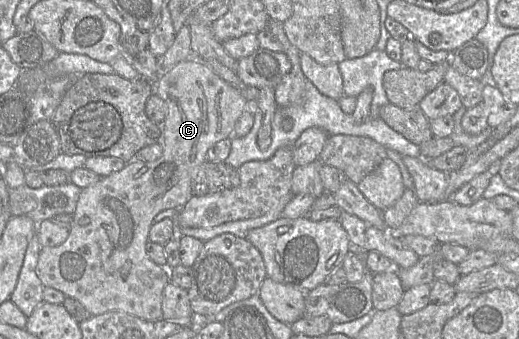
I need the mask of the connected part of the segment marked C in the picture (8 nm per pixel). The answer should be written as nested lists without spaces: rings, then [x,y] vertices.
[[[192,60],[181,61],[169,69],[166,73],[162,74],[155,85],[155,93],[166,104],[166,117],[164,122],[161,124],[161,142],[163,148],[163,154],[161,157],[155,161],[139,161],[134,159],[127,162],[122,170],[114,172],[108,176],[101,177],[94,185],[82,189],[73,214],[73,223],[67,240],[59,246],[43,247],[39,253],[37,275],[44,287],[52,287],[61,291],[65,296],[78,300],[91,316],[116,311],[124,312],[146,321],[159,321],[163,319],[162,294],[165,286],[170,282],[170,277],[169,269],[154,263],[146,252],[146,245],[149,241],[149,232],[153,225],[153,219],[161,211],[167,209],[181,209],[186,205],[193,196],[192,181],[195,169],[207,160],[207,151],[211,146],[222,139],[232,138],[237,120],[242,113],[248,109],[248,100],[246,100],[237,89],[214,73],[208,66]]]

